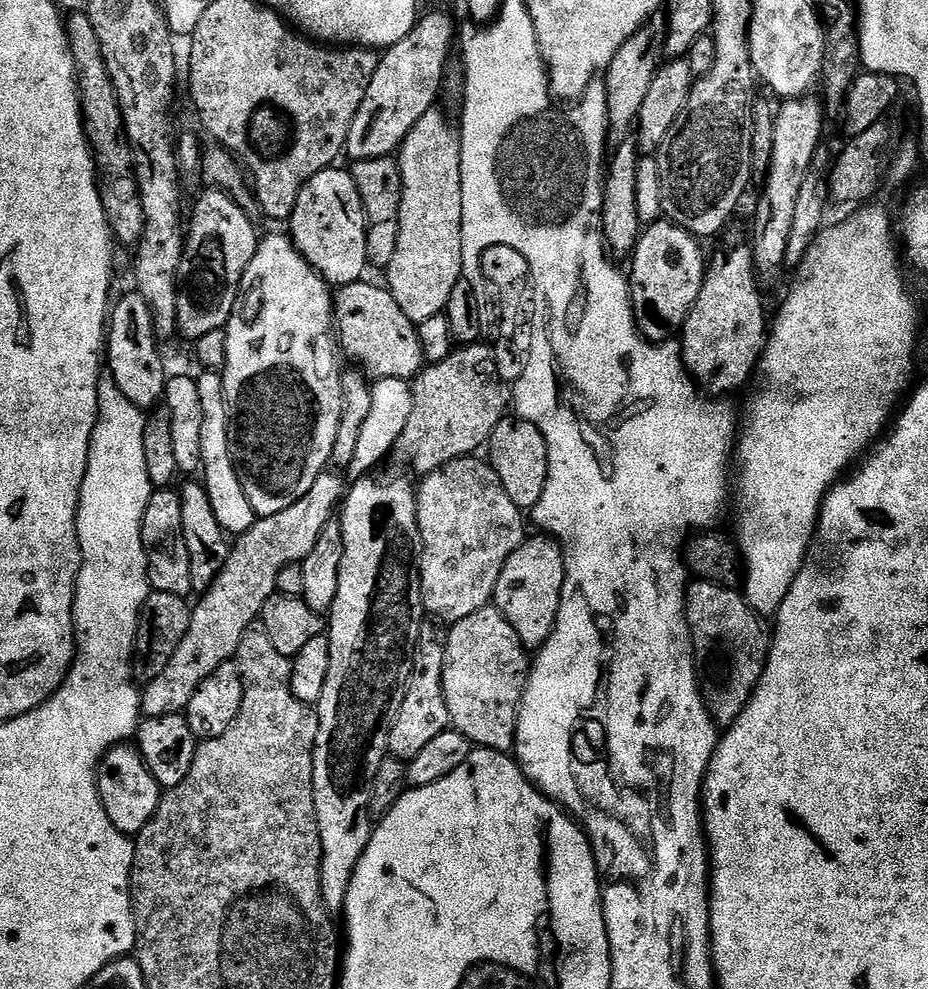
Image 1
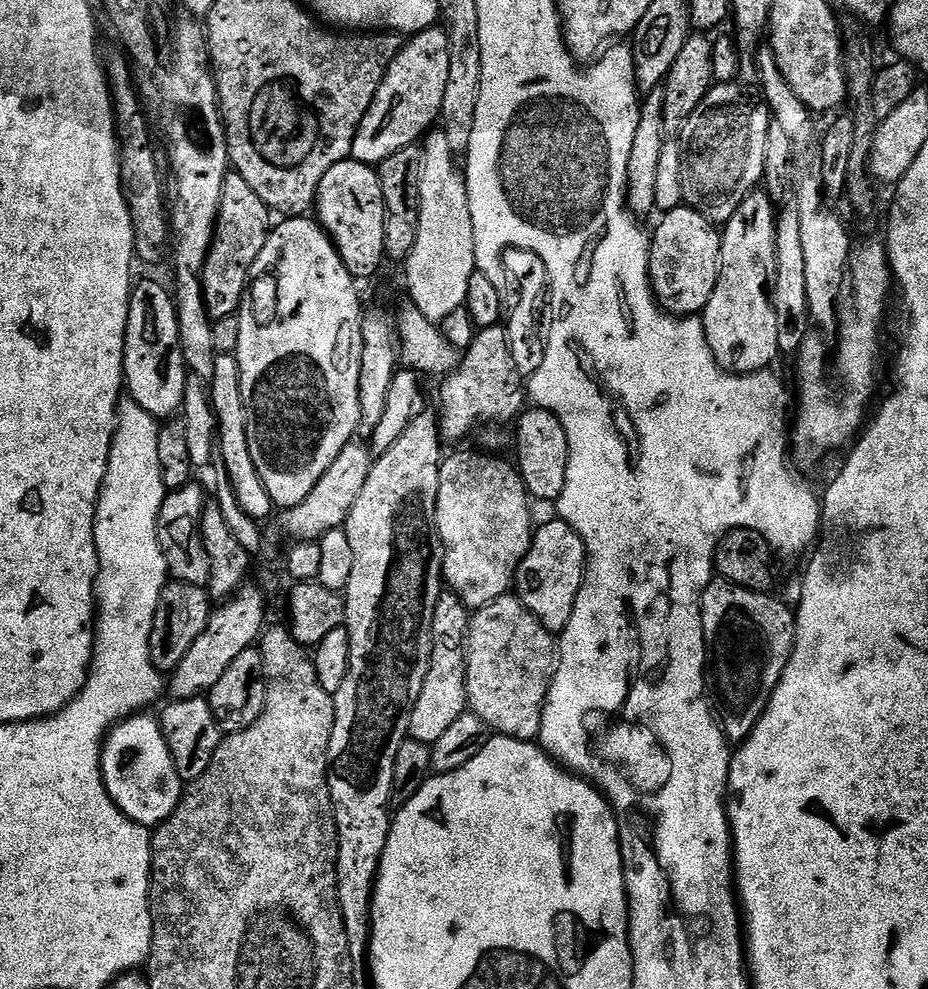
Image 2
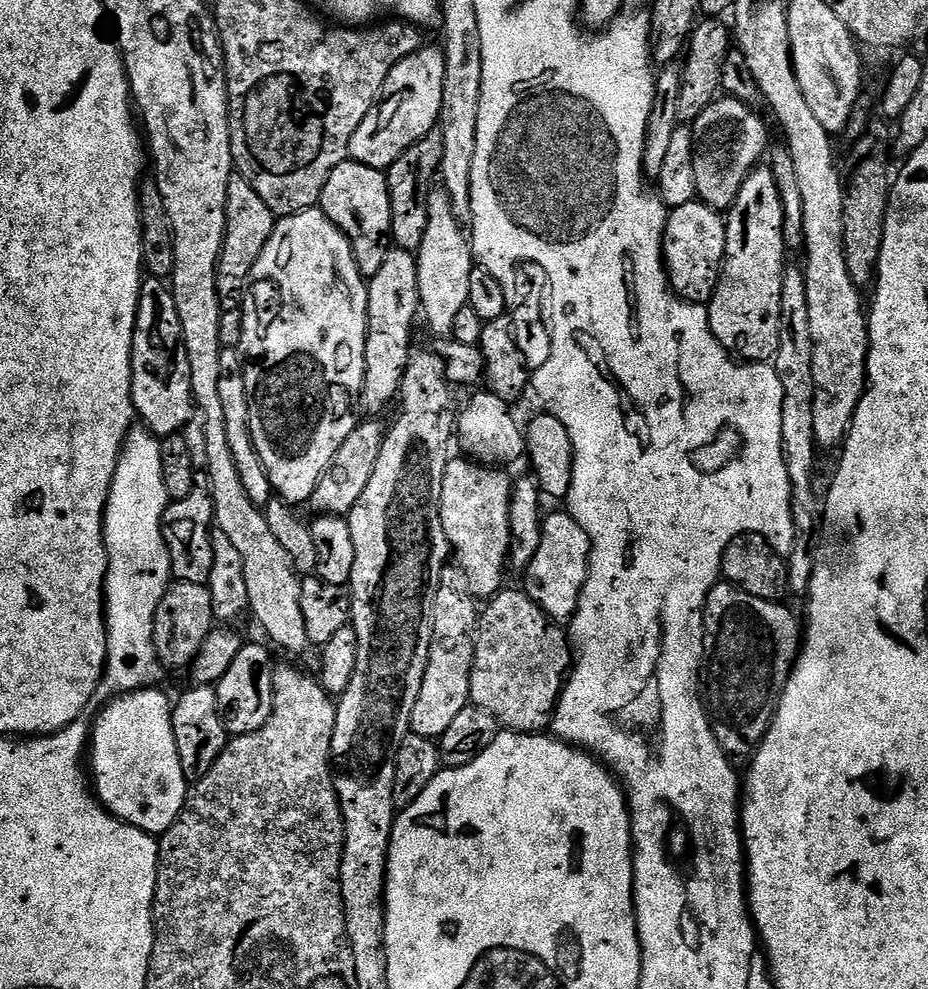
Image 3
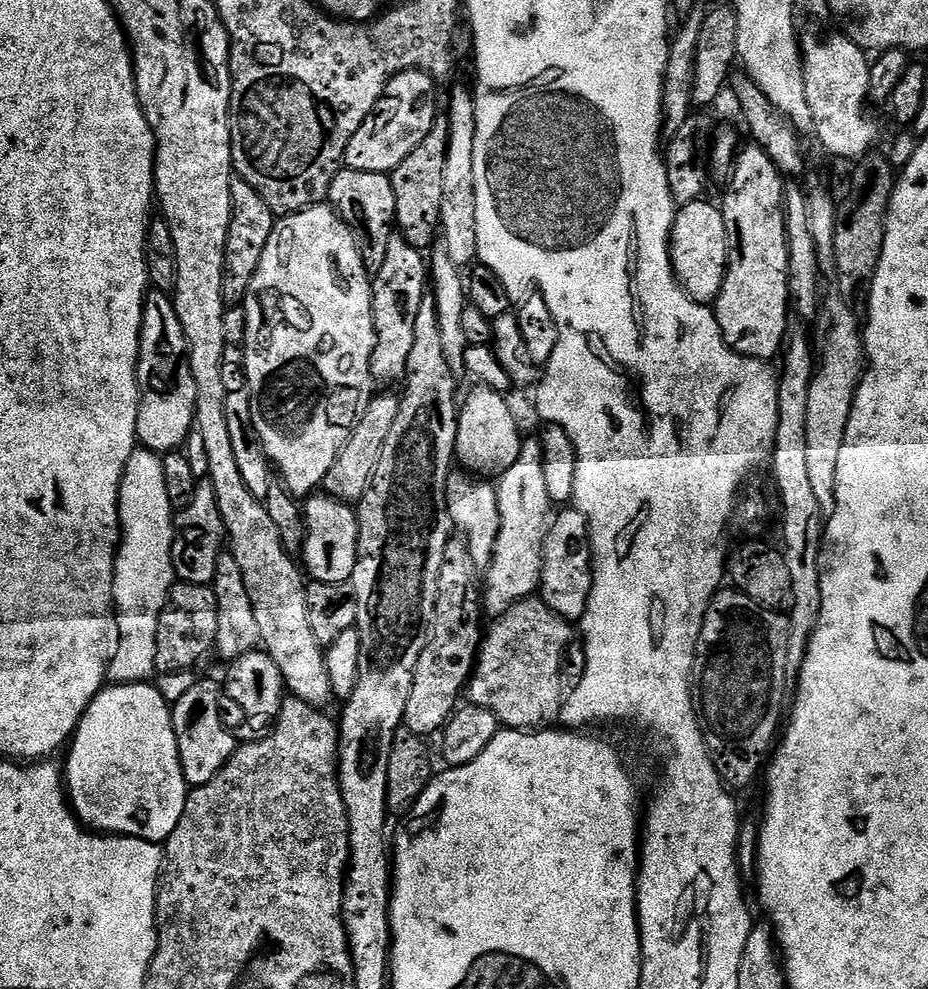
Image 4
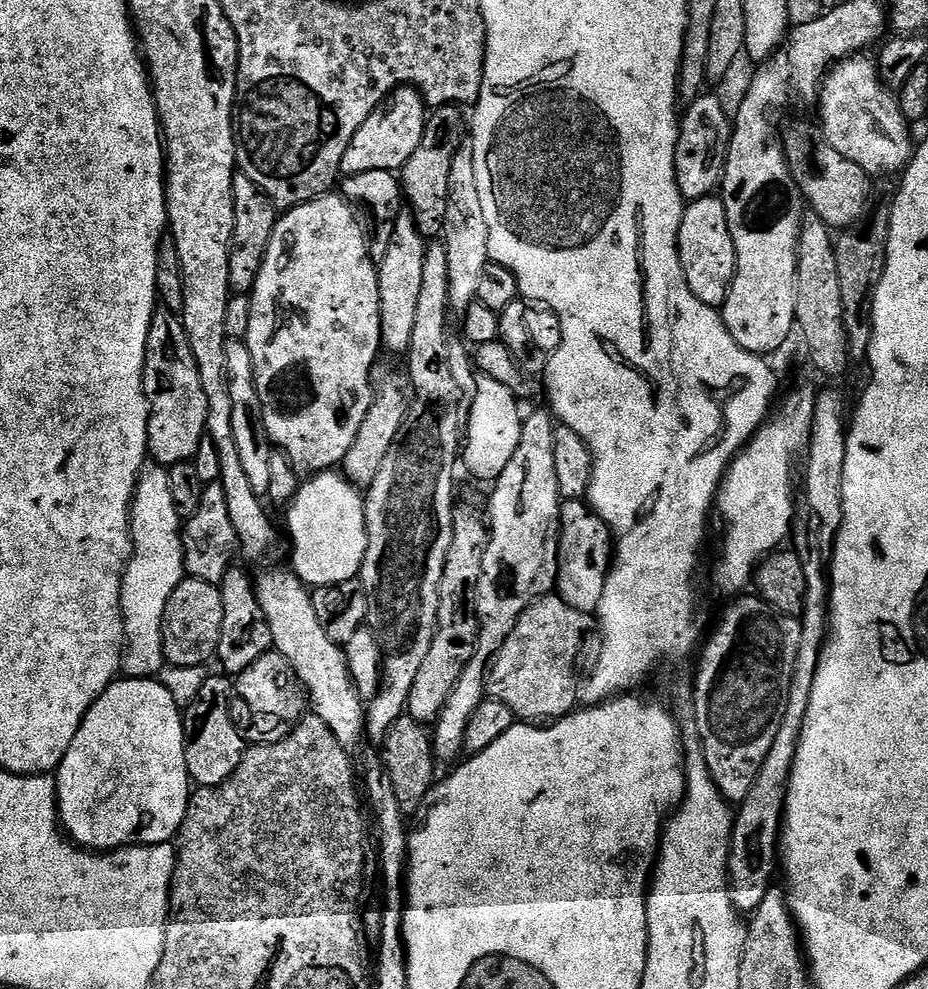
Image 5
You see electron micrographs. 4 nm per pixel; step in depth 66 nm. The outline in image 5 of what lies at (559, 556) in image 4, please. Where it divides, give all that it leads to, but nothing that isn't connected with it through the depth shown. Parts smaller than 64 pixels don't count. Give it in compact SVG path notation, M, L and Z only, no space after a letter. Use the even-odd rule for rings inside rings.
M564 500L560 506L560 565L558 566L558 574L556 575L555 591L564 599L566 606L574 606L574 610L585 614L595 613L600 606L602 598L602 590L606 586L606 578L608 577L609 567L614 559L614 541L612 539L612 529L606 526L606 522L598 513L595 512L584 500Z

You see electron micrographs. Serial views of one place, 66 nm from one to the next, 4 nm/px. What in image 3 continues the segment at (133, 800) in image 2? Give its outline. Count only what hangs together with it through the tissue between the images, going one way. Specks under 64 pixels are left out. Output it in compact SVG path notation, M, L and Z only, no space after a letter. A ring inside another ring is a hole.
M155 687L142 688L138 692L113 699L109 703L112 705L97 718L96 728L94 724L90 732L90 776L94 781L95 791L108 792L107 807L122 814L123 819L129 822L137 819L136 812L179 813L184 805L184 796L181 794L187 793L190 787L189 781L182 774L182 762L178 758L178 746L174 742L173 705L170 700L168 704L167 698L156 691L160 690Z

